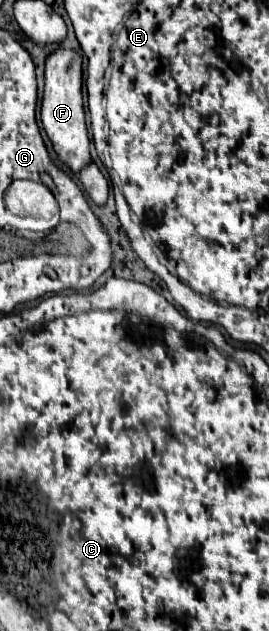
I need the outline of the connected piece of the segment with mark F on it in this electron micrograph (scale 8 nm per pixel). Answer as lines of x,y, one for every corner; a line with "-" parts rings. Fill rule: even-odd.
56,49
46,59
46,85
42,95
40,119
50,137
58,159
72,171
80,171
90,159
90,137
86,129
86,115
82,103
82,53
76,49

